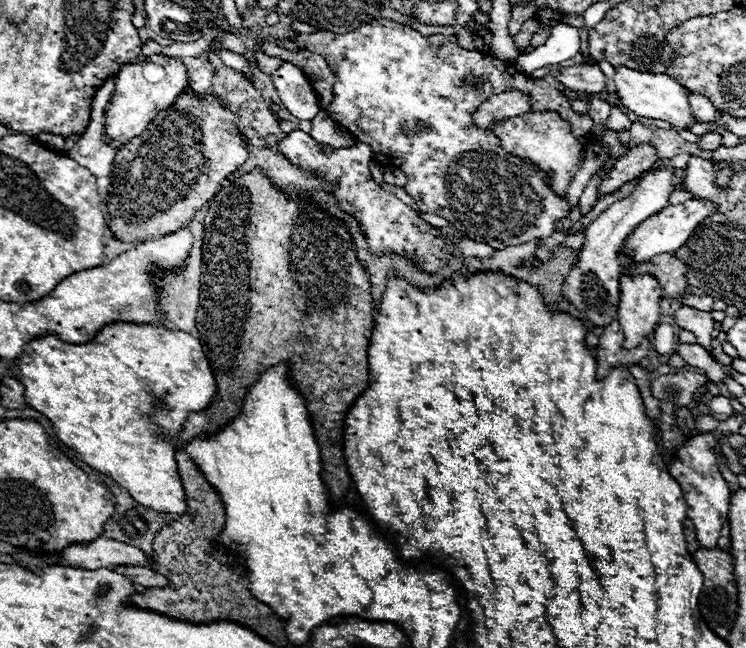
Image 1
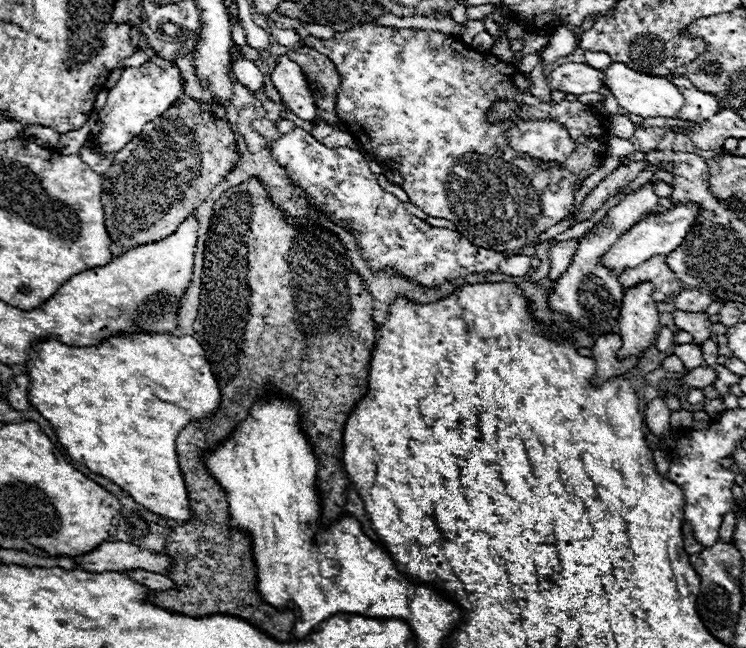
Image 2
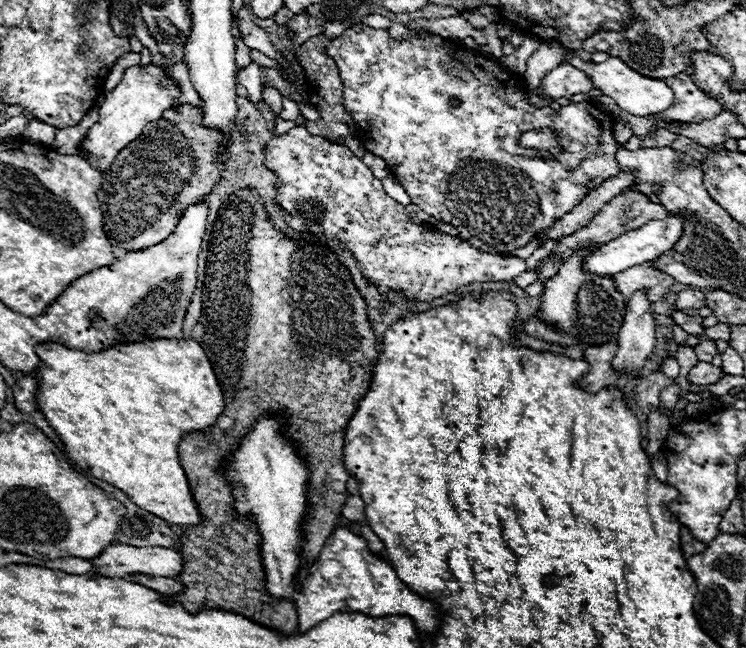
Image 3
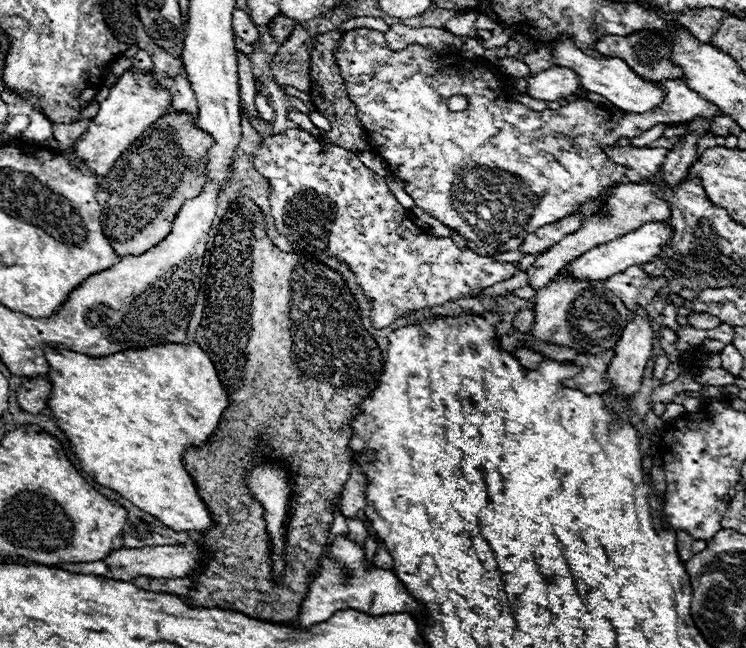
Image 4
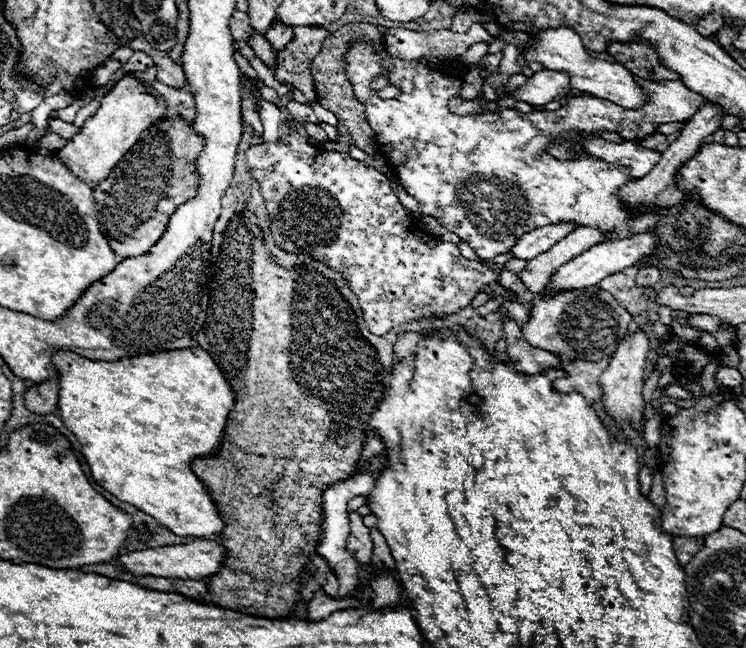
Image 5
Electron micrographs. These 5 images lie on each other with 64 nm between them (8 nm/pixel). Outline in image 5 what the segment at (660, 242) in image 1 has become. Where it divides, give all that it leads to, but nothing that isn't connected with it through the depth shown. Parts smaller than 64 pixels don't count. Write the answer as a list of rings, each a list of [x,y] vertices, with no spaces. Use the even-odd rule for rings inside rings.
[[[650,228],[646,232],[634,234],[630,238],[622,238],[622,240],[612,240],[612,242],[598,244],[596,248],[590,248],[588,252],[582,252],[580,256],[576,256],[576,260],[570,260],[562,268],[558,268],[558,272],[552,276],[554,280],[546,286],[546,292],[550,294],[554,290],[572,290],[572,288],[596,286],[606,276],[610,276],[614,272],[622,272],[624,268],[638,264],[642,258],[650,256],[654,250],[656,250],[656,234]]]

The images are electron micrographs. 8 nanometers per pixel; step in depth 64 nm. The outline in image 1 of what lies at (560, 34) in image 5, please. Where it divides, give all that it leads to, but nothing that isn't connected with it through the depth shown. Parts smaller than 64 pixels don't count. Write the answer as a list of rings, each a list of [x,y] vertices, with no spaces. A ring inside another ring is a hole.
[[[620,66],[614,72],[614,84],[616,84],[616,92],[618,92],[622,106],[626,106],[628,110],[632,110],[634,114],[638,114],[642,118],[664,120],[680,130],[690,130],[690,126],[696,122],[696,116],[692,114],[690,104],[688,104],[688,90],[666,74],[634,72],[630,68]]]

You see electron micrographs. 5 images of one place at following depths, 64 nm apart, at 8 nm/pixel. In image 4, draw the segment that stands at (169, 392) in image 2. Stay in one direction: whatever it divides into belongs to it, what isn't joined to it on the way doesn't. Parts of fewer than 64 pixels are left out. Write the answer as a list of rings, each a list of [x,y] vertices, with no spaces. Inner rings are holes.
[[[190,342],[124,350],[102,358],[52,346],[42,348],[42,352],[48,360],[48,380],[52,382],[48,410],[68,438],[70,450],[80,460],[82,470],[98,484],[120,492],[126,500],[144,508],[144,512],[152,512],[152,516],[168,524],[168,528],[176,528],[176,532],[202,532],[210,528],[212,518],[182,464],[184,448],[202,444],[216,430],[228,406],[228,394],[204,350],[196,342]]]

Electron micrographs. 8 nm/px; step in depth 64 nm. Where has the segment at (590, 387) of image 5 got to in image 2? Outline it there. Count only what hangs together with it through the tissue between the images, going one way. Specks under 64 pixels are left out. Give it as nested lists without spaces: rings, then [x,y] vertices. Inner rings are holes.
[[[616,332],[604,334],[596,340],[596,344],[592,346],[592,358],[596,362],[596,376],[592,378],[592,384],[600,386],[604,384],[610,376],[616,374],[624,374],[630,372],[636,364],[638,364],[638,356],[628,356],[624,360],[618,358],[618,350],[622,346],[622,340]]]

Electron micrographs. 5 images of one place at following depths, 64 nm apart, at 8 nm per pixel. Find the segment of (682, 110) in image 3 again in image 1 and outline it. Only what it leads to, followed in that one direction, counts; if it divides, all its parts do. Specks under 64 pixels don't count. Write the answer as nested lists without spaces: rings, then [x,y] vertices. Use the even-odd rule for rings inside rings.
[[[690,92],[690,104],[692,104],[692,112],[696,114],[698,122],[710,122],[714,116],[718,116],[718,110],[710,104],[710,100],[706,100],[700,94],[692,94]]]

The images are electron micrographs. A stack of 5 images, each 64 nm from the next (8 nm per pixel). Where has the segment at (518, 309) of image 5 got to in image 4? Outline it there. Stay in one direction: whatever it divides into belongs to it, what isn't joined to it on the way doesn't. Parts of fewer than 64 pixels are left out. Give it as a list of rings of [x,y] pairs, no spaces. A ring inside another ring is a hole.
[[[522,310],[522,312],[518,312],[516,318],[514,318],[514,326],[516,326],[516,330],[520,330],[520,332],[524,332],[524,334],[532,332],[534,312],[532,312],[532,310]]]

